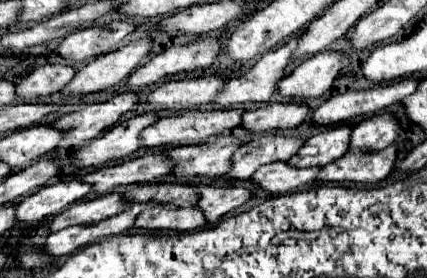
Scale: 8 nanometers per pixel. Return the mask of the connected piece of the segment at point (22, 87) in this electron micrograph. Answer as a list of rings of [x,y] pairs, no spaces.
[[[44,65],[32,71],[16,85],[16,95],[20,99],[38,99],[64,89],[64,85],[74,77],[76,69],[68,65]]]

